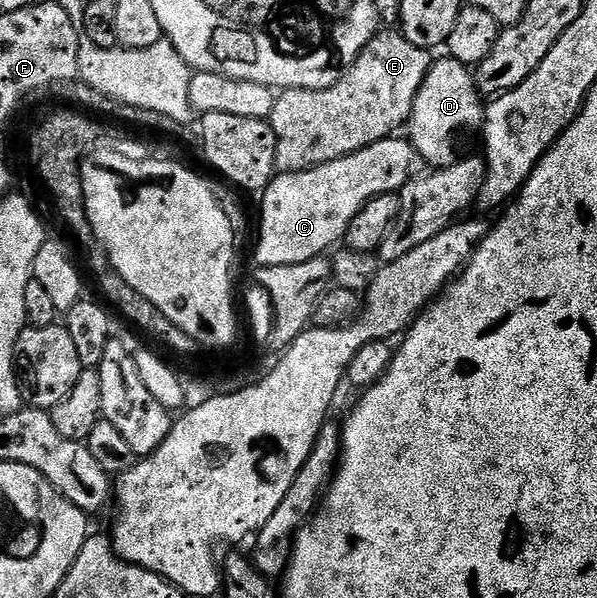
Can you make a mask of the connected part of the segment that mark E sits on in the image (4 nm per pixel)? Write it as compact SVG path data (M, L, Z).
M379 31L368 43L368 47L364 47L364 51L356 59L356 63L342 78L335 83L331 89L283 89L277 94L274 110L268 118L270 126L274 129L274 134L278 140L276 147L276 163L278 169L284 173L299 173L305 169L310 169L314 165L323 165L329 161L335 161L341 157L352 155L356 151L360 151L364 147L368 147L377 141L383 141L386 137L393 137L399 132L398 128L405 126L410 119L410 112L414 110L416 103L416 95L420 91L420 87L424 83L424 79L428 75L432 64L431 50L424 47L416 47L416 43L408 43L408 39L400 31Z

